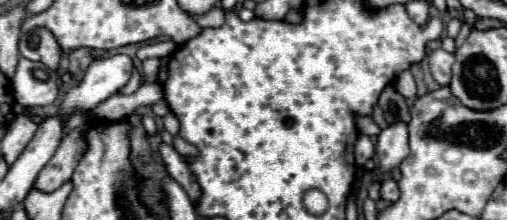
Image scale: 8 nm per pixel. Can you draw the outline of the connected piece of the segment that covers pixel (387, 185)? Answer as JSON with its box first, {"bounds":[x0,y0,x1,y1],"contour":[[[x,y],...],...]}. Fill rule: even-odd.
{"bounds":[380,177,400,201],"contour":[[[386,177],[386,179],[382,181],[380,193],[382,193],[382,199],[386,199],[386,201],[398,201],[398,197],[400,197],[398,183],[396,183],[392,177]]]}

